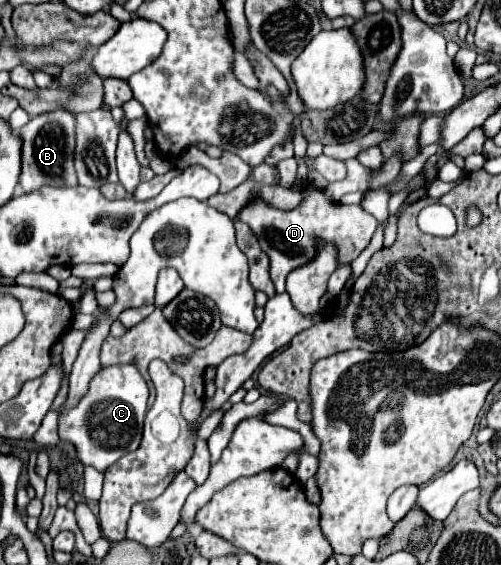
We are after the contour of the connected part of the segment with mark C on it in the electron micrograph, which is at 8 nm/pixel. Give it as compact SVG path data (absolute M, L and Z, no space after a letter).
M120 364L102 368L96 380L92 380L88 394L80 400L80 406L76 406L76 410L60 412L60 440L74 444L76 456L82 464L90 464L102 472L118 458L140 446L146 406L148 386L136 366Z

